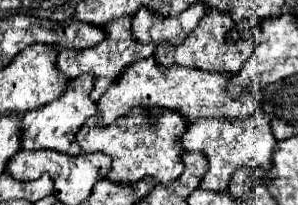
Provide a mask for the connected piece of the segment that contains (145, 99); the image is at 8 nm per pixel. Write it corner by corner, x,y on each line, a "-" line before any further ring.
144,58
128,66
128,70
124,70
112,88
98,100
96,118
100,126
110,126
114,120
126,116
136,106
146,110
158,108
178,112
186,118
186,124
192,124
198,118
248,118
252,112
256,112
258,100
252,98
252,102
232,102
232,98
224,98
224,82
228,82
228,78
228,74
188,70
182,66
162,70
162,66
156,66
154,58

